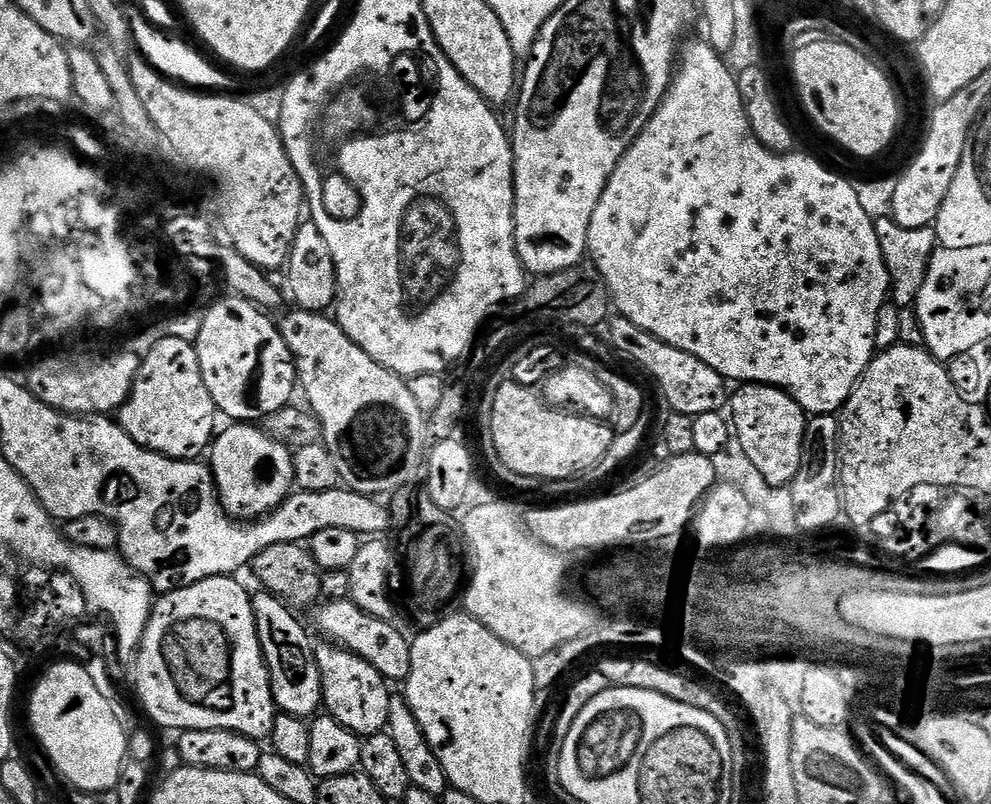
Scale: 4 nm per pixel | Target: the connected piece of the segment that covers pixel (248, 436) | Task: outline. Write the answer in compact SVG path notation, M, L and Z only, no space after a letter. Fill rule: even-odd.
M236 422L219 433L210 445L210 467L212 479L216 482L216 490L220 494L220 505L224 511L237 522L252 522L257 518L263 518L272 511L279 508L288 499L294 488L295 462L293 460L293 449L268 436L263 427L252 422Z

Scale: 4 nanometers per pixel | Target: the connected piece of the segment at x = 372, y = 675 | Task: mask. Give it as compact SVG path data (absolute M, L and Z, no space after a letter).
M324 642L324 645L321 643L317 647L316 661L320 667L324 691L323 707L327 715L334 717L339 724L346 726L361 738L383 732L389 727L388 715L391 712L393 693L388 690L389 681L370 662L358 653L332 642Z

